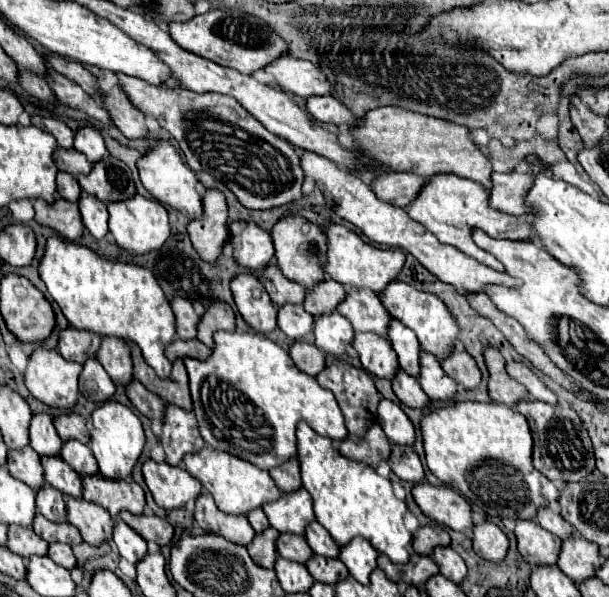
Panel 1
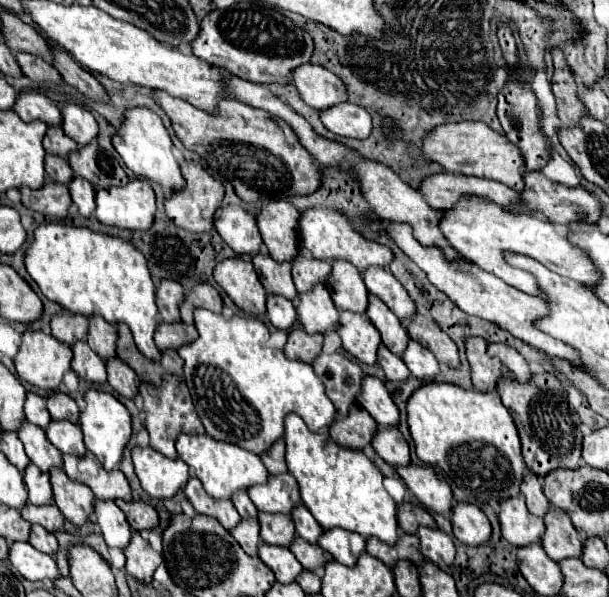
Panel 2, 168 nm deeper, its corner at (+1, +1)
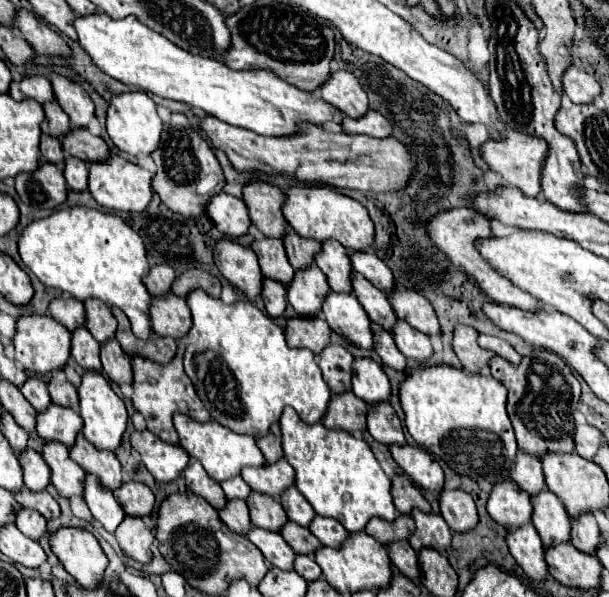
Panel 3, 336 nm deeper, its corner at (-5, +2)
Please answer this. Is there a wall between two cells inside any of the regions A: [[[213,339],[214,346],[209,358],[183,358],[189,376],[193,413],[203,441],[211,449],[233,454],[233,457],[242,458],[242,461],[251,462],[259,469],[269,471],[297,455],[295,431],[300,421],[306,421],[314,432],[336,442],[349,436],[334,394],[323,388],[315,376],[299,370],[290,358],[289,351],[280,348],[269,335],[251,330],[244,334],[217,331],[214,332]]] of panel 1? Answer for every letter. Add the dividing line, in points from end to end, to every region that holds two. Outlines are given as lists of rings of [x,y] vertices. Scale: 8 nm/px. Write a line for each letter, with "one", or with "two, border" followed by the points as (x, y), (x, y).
A: one

